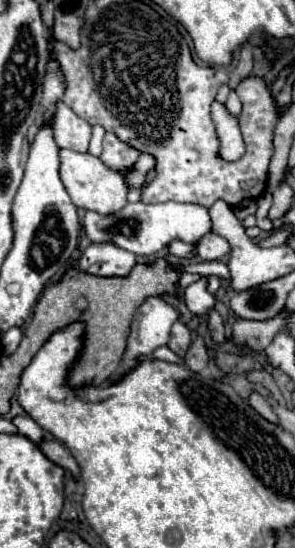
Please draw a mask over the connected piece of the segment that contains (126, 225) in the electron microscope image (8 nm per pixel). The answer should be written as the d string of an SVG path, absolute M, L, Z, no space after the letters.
M137 201L137 203L127 203L121 211L113 215L97 215L95 211L87 211L83 217L83 227L91 243L113 243L135 255L153 257L175 239L197 243L205 233L211 231L211 219L205 207L193 203L165 201L165 203L145 205Z

